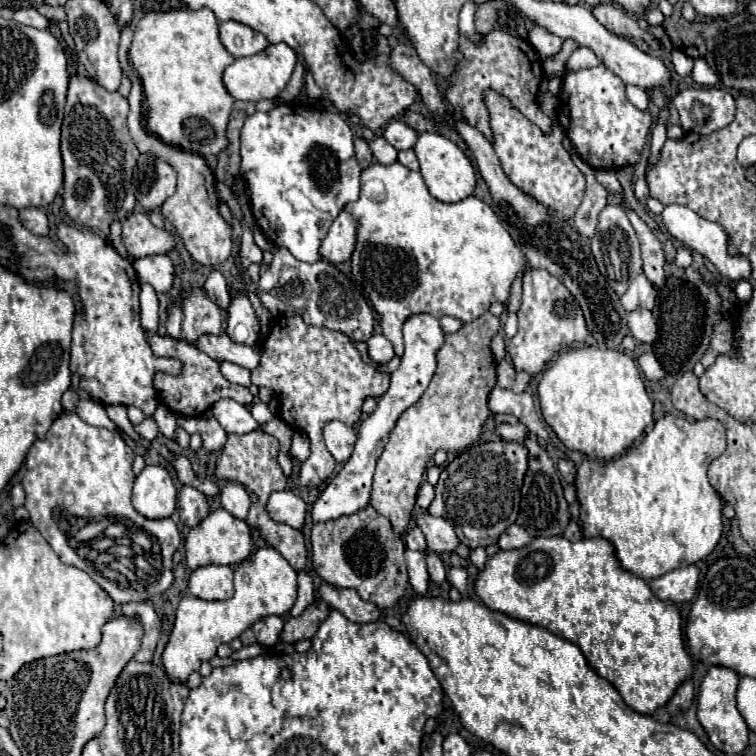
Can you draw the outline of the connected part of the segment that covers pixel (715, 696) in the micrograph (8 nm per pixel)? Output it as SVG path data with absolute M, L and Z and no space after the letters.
M713 666L709 668L709 672L705 674L701 688L699 688L699 700L697 700L697 720L701 722L703 730L707 732L711 744L725 752L725 754L739 754L743 752L743 748L747 746L747 738L749 738L749 728L745 724L745 720L741 718L737 706L735 706L735 690L739 684L739 674L729 670L729 668L721 668L721 666Z

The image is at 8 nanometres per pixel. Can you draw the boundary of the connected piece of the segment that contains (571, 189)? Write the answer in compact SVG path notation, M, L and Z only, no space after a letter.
M493 90L485 92L485 102L491 114L491 128L495 136L493 148L501 160L507 178L525 194L533 196L537 202L545 204L547 208L553 208L561 218L571 218L583 200L585 178L581 176L569 152L561 144L565 136L563 128L555 122L549 136L541 134L541 130L525 116L521 116L521 112L517 112L509 104L509 100L505 100L505 96Z

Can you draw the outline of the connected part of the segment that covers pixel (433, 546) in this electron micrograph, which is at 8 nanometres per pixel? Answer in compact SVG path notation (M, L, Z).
M421 512L417 516L417 526L425 534L429 550L433 550L437 554L453 552L455 546L459 544L453 526L447 520L439 518L439 516L431 516L429 512Z

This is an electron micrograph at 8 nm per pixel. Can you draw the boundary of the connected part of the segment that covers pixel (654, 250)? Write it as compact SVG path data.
M621 204L621 208L625 210L627 218L631 220L637 238L641 242L641 256L643 256L643 272L647 276L649 282L653 282L655 288L661 288L665 284L665 256L663 256L663 248L661 242L655 238L655 234L649 230L649 226L627 206Z

